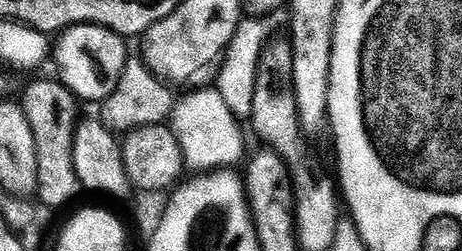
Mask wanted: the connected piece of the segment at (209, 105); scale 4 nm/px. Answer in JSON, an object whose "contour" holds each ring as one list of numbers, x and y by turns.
{"contour":[[216,88,194,90,175,101,168,125,174,131,182,149,185,165,194,172,213,172,234,168,246,150,246,138,242,135,243,123,228,108]]}

